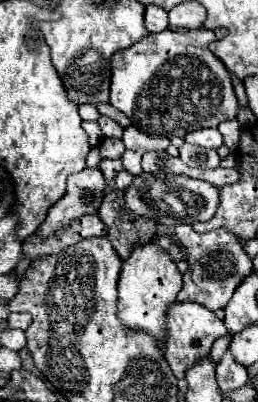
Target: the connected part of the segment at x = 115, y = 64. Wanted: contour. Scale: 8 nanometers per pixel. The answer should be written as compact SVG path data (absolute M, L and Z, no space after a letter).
M166 29L148 33L132 47L116 51L111 58L110 103L150 137L184 137L190 131L218 127L222 121L234 119L238 103L230 75L208 49L208 43L220 37L222 29Z

